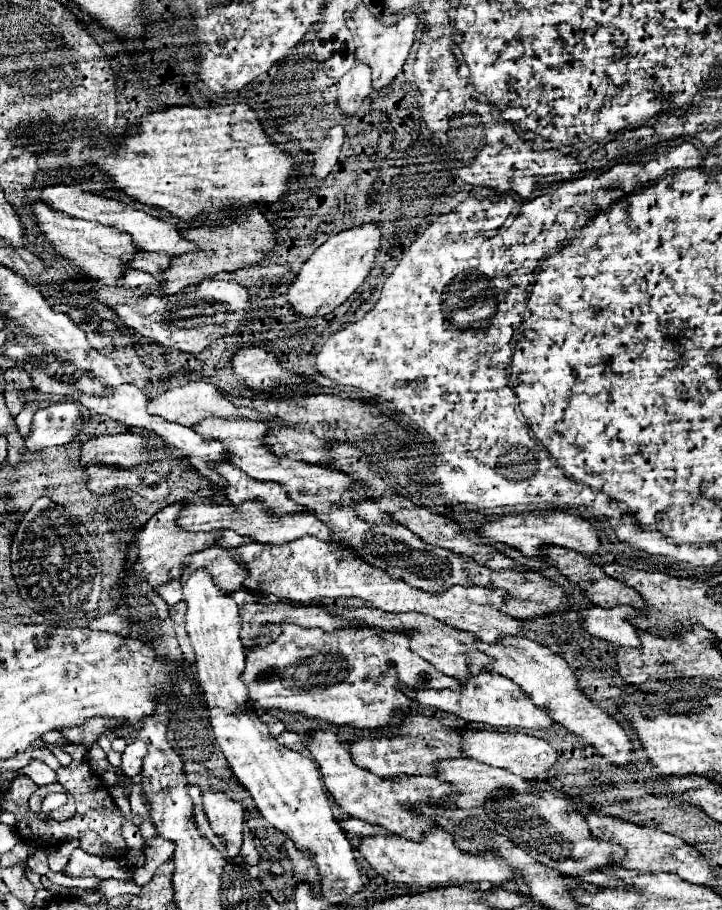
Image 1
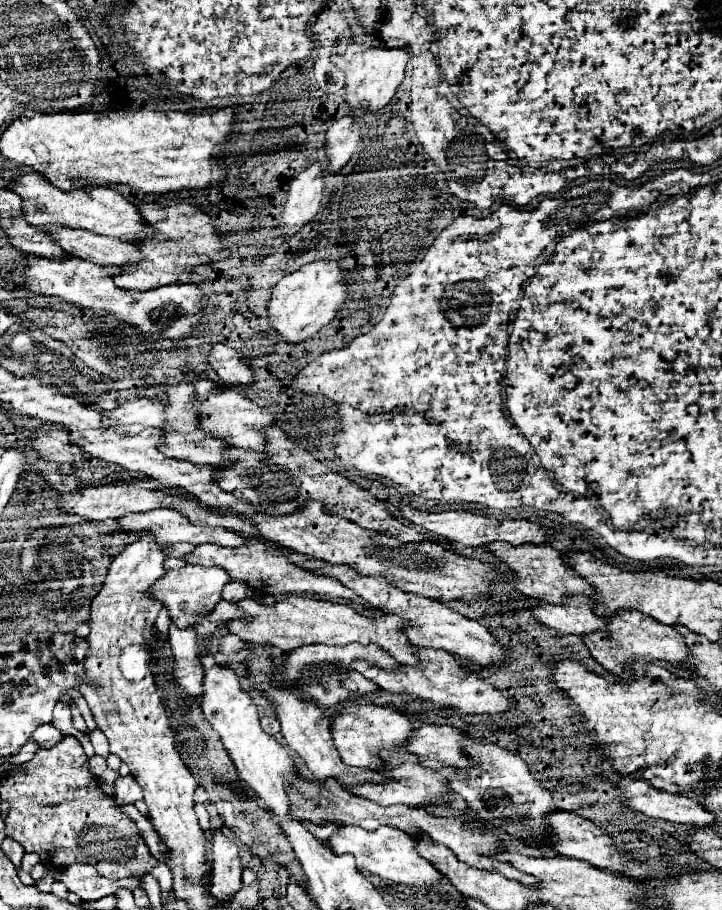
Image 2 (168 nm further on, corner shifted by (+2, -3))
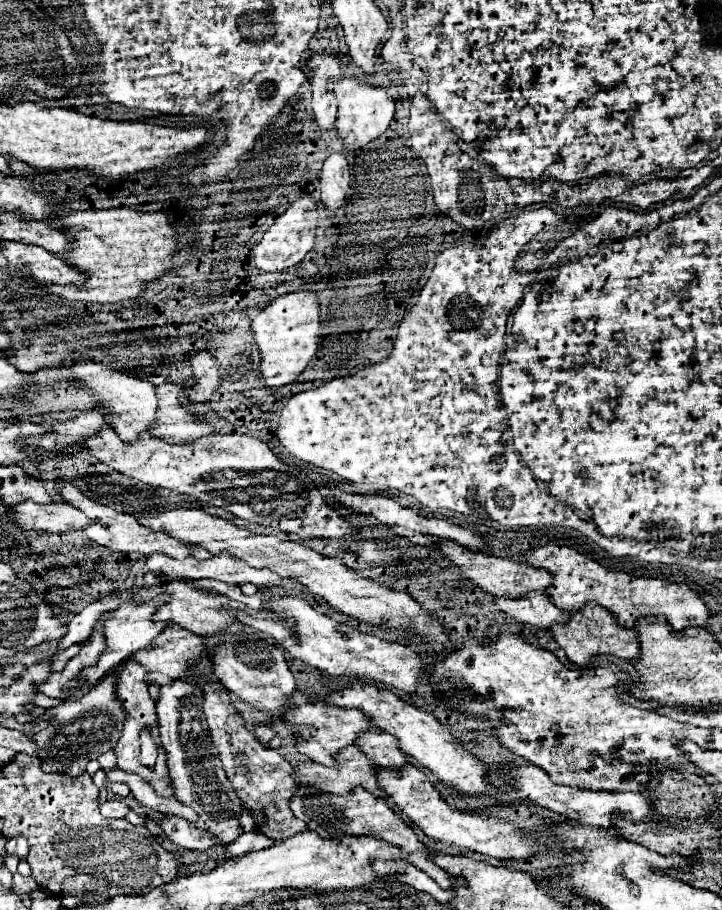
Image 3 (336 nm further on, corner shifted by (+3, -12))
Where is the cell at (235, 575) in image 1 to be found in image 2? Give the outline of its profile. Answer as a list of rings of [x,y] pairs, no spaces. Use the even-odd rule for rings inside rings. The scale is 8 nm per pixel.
[[[187,564],[185,568],[169,570],[163,578],[159,578],[159,582],[151,586],[151,598],[159,598],[159,602],[163,604],[163,608],[167,608],[169,618],[177,628],[187,628],[197,622],[197,618],[193,618],[195,614],[211,610],[221,600],[221,590],[223,584],[227,582],[229,582],[229,574],[219,566],[205,568],[205,566]]]

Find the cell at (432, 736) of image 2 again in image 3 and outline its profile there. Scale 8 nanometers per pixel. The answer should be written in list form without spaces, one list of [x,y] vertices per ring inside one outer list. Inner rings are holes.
[[[370,731],[370,735],[362,735],[358,747],[380,767],[398,769],[410,763],[410,757],[398,747],[398,739],[386,731]]]

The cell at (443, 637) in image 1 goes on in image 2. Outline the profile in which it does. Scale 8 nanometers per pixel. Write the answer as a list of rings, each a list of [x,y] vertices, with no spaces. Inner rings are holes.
[[[285,596],[277,600],[273,606],[259,604],[257,600],[251,600],[251,598],[239,600],[235,604],[241,610],[245,610],[245,616],[251,616],[251,622],[243,622],[243,620],[227,622],[227,630],[231,630],[231,634],[237,634],[241,640],[247,640],[259,646],[269,644],[283,652],[289,652],[307,644],[351,644],[351,642],[359,642],[363,646],[375,644],[381,650],[387,650],[387,654],[391,654],[393,658],[397,658],[399,664],[417,666],[415,662],[417,656],[411,652],[413,646],[403,634],[403,630],[399,630],[403,626],[399,616],[365,618],[365,616],[359,616],[351,606],[313,600],[305,596]]]

